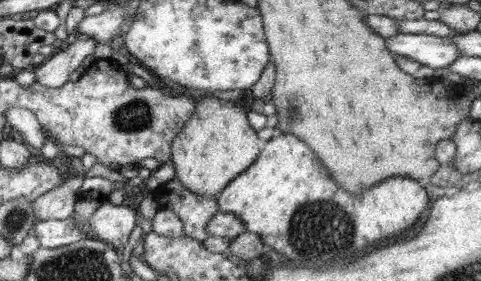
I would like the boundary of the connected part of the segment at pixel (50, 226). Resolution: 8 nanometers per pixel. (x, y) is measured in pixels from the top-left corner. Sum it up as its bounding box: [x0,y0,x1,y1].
[32,218,87,249]

